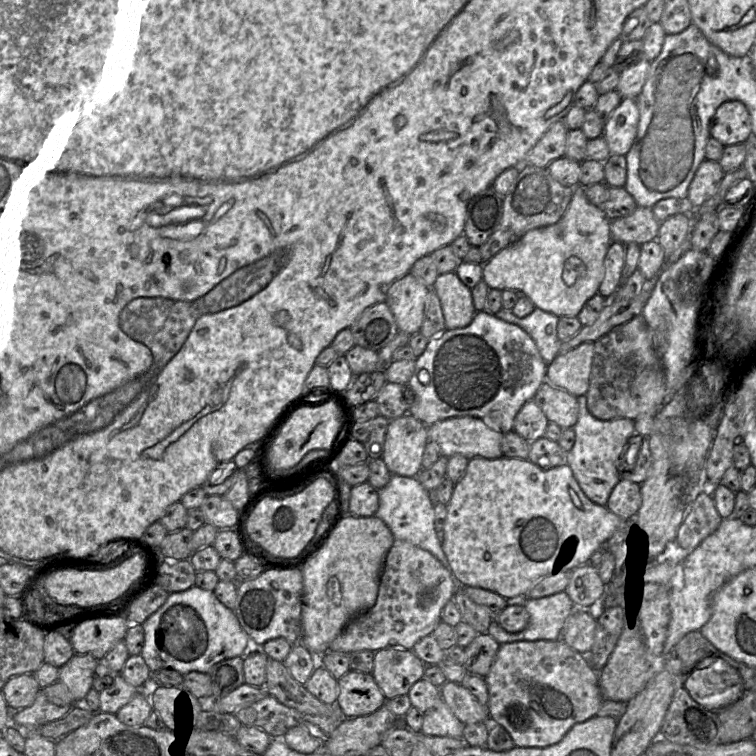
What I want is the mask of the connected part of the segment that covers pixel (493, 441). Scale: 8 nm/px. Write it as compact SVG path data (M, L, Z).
M464 416L437 421L428 426L428 437L430 441L438 444L441 455L446 457L461 454L468 459L496 459L503 456L503 433L489 428L481 418Z

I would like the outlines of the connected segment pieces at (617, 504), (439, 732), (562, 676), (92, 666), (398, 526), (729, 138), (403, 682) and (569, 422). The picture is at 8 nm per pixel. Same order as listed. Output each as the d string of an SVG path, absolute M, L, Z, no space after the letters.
M620 479L613 488L606 507L623 520L633 520L641 507L641 484Z
M443 700L424 713L421 732L428 736L462 738L465 725L458 720Z
M562 639L502 644L485 677L491 722L504 727L518 747L547 747L560 742L575 724L596 716L604 701L599 673L591 666L587 656L569 647Z
M74 654L58 668L58 681L68 688L75 704L81 702L92 688L97 664L98 661L90 655Z
M392 474L388 484L379 489L379 507L375 516L386 523L395 539L408 541L429 551L451 571L439 534L435 529L435 504L431 499L431 493L416 477Z
M738 100L723 103L709 124L710 135L725 147L745 144L752 134L752 120L747 107Z
M392 646L375 652L372 676L388 700L408 694L411 687L417 681L424 678L427 666L412 649L406 649L402 646Z
M545 380L533 399L542 409L548 421L556 423L563 430L573 428L579 416L579 403L576 396L564 389L556 388Z

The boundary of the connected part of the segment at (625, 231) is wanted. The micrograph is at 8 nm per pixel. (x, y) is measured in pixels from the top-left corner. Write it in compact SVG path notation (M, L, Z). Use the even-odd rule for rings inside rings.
M637 206L631 215L611 220L611 236L623 244L643 245L657 240L660 223L651 208Z

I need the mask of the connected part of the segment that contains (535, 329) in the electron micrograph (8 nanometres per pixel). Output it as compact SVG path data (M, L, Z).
M535 307L528 316L519 318L511 310L502 308L495 314L501 320L516 324L528 333L547 365L559 354L561 341L557 334L558 316Z

